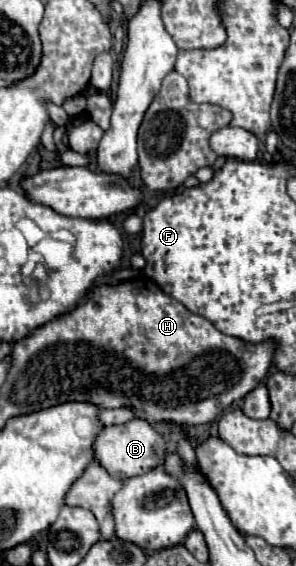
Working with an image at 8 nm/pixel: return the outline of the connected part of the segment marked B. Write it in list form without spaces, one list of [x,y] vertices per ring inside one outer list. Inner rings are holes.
[[[132,419],[122,425],[104,427],[94,439],[94,461],[100,463],[114,479],[130,479],[134,475],[142,475],[156,465],[162,465],[166,455],[164,439],[150,427],[150,423],[142,419]]]

